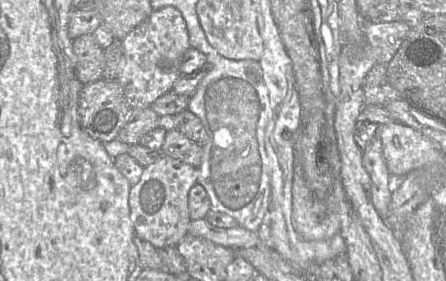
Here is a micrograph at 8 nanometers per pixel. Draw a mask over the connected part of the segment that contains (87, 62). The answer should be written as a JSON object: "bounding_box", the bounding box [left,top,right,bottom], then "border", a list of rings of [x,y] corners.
{"bounding_box":[73,34,105,85],"border":[[[84,34],[73,40],[73,52],[76,56],[76,76],[78,80],[86,85],[102,78],[105,68],[104,49],[102,49],[93,34]]]}

